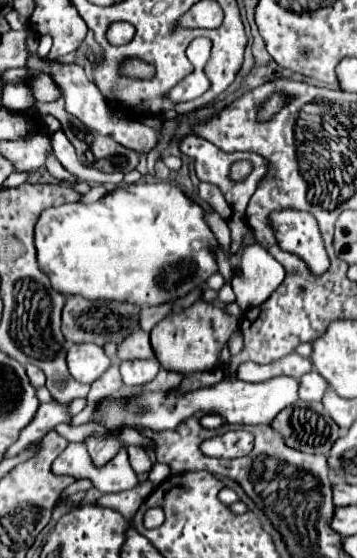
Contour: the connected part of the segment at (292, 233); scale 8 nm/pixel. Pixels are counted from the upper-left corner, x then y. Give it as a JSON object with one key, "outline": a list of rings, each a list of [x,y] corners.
{"outline":[[[282,209],[270,213],[270,225],[278,245],[300,257],[310,273],[322,275],[330,267],[328,253],[324,249],[324,241],[318,229],[316,219],[306,211]]]}

